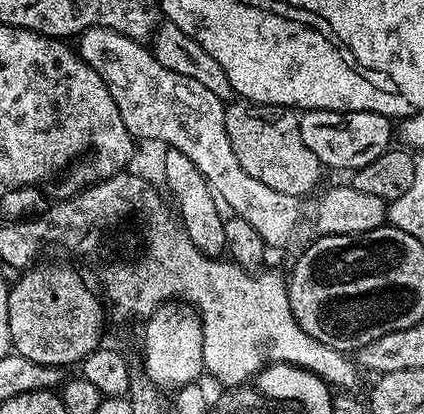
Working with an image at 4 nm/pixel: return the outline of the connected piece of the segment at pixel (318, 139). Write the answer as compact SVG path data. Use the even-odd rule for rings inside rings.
M307 110L299 116L301 139L305 146L317 154L320 165L327 168L347 168L354 170L369 166L387 149L392 147L393 120L390 116L372 112L338 112L337 110ZM392 124L392 128L391 128Z

